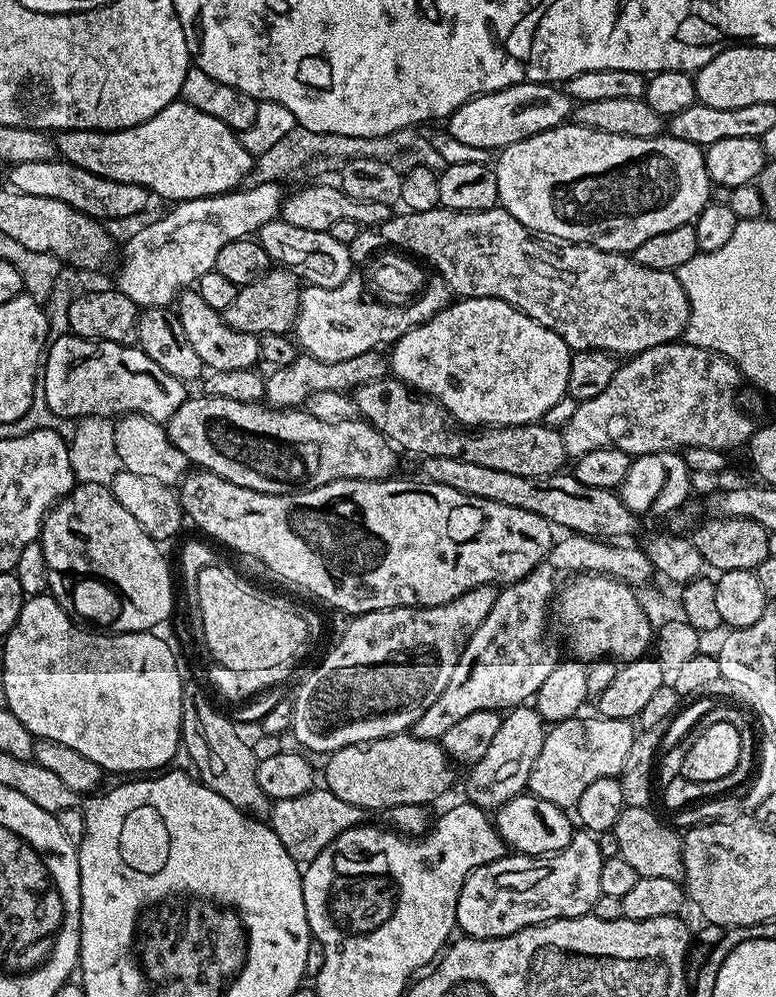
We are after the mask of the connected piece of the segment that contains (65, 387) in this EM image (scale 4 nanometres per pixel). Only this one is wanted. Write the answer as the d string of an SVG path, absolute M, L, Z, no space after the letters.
M71 334L57 336L47 345L42 361L42 397L56 417L119 418L137 412L151 420L167 422L186 399L184 388L185 381L174 378L174 374L166 374L166 370L162 370L162 366L158 366L158 362L150 359L139 346L124 347L114 341L87 340Z

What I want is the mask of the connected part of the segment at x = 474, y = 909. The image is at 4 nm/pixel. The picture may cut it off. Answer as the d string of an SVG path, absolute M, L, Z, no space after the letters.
M583 830L573 831L570 846L549 856L522 856L505 854L501 860L478 866L469 872L458 894L456 928L464 936L479 940L502 938L535 924L548 924L551 920L569 920L591 913L602 890L602 854L598 850L595 835Z

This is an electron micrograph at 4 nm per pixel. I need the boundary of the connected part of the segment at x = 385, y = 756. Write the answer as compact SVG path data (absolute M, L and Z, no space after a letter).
M401 734L398 736L387 736L381 740L375 740L369 744L351 744L346 746L342 750L331 753L327 757L328 760L324 764L324 772L322 768L322 784L323 787L328 788L334 794L338 794L338 798L342 798L342 802L350 802L350 806L358 806L365 810L371 810L371 808L384 808L384 810L390 810L394 806L410 806L411 804L423 804L425 806L431 805L431 800L436 800L448 787L452 784L452 768L454 769L453 761L449 760L448 755L444 752L444 747L434 740L420 740L416 736L411 734Z

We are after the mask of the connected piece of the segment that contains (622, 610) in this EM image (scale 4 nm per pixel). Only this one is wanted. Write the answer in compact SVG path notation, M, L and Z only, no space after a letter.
M576 574L568 585L559 589L554 600L554 620L564 631L564 640L573 657L580 662L600 662L611 658L616 662L639 660L649 651L654 640L654 627L640 605L640 597L623 580L614 580L607 574Z

